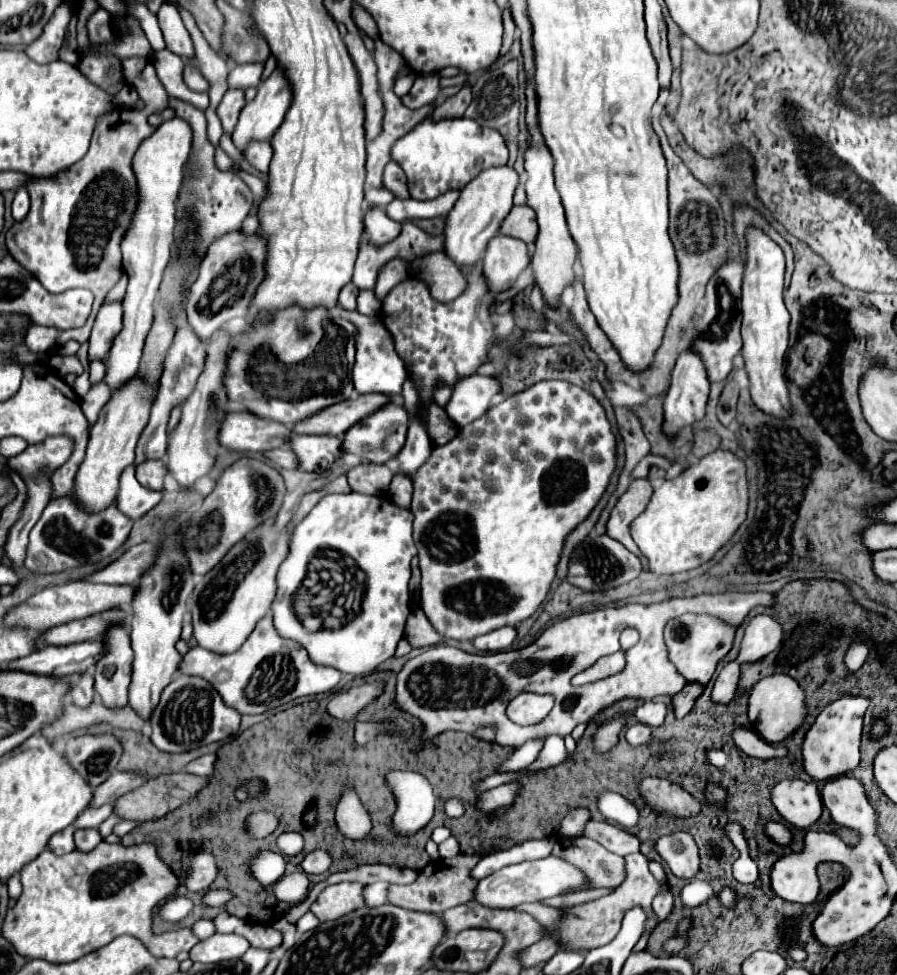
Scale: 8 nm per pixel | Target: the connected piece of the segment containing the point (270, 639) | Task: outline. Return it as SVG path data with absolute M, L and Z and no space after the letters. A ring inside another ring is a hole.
M272 615L262 617L254 631L250 633L250 637L244 641L244 645L228 655L218 655L218 653L208 653L208 649L202 647L192 647L180 663L180 673L192 673L196 677L204 677L206 681L210 681L214 685L214 689L220 693L220 697L224 699L224 703L232 709L238 709L238 713L242 715L260 715L266 713L270 709L276 709L280 705L290 703L296 697L304 697L304 695L316 695L316 693L326 693L330 689L334 689L342 677L342 673L338 669L332 667L324 667L324 665L316 665L310 657L308 651L294 639L282 639L278 635L278 631L274 629L272 623ZM248 695L258 695L258 701L250 701Z

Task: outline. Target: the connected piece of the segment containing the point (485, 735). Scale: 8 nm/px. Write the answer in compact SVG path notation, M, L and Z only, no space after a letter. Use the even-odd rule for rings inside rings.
M488 725L488 727L478 727L476 731L470 733L472 737L476 739L482 739L482 741L488 741L488 743L494 743L494 737L496 737L496 727Z

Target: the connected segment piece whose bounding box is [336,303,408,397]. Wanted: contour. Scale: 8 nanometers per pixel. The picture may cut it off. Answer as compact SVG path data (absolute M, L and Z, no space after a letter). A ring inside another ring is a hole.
M339 303L336 307L342 317L348 317L348 321L356 323L360 329L360 341L356 341L356 363L352 369L352 383L358 393L382 393L382 395L400 395L402 385L408 377L404 361L396 355L394 343L390 341L390 333L384 329L382 321L378 317L366 317L357 311L347 311Z

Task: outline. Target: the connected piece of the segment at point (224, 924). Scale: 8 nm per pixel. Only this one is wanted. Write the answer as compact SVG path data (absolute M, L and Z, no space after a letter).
M220 913L216 919L214 919L214 925L216 925L216 931L218 933L236 933L238 929L238 917L230 915L230 913Z

